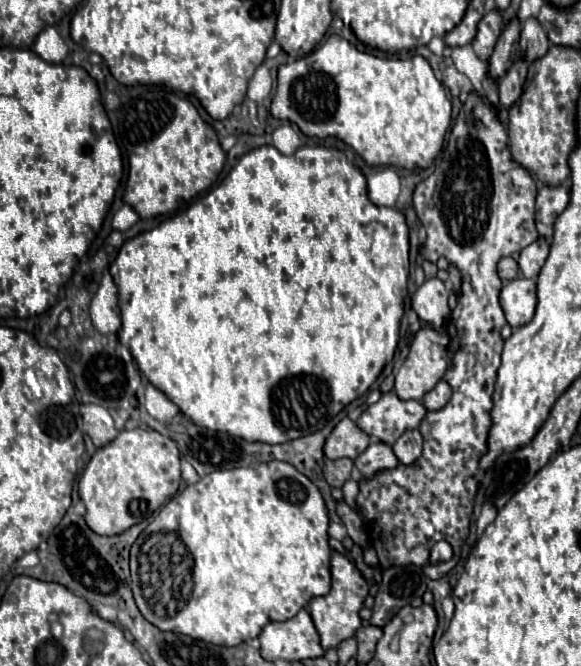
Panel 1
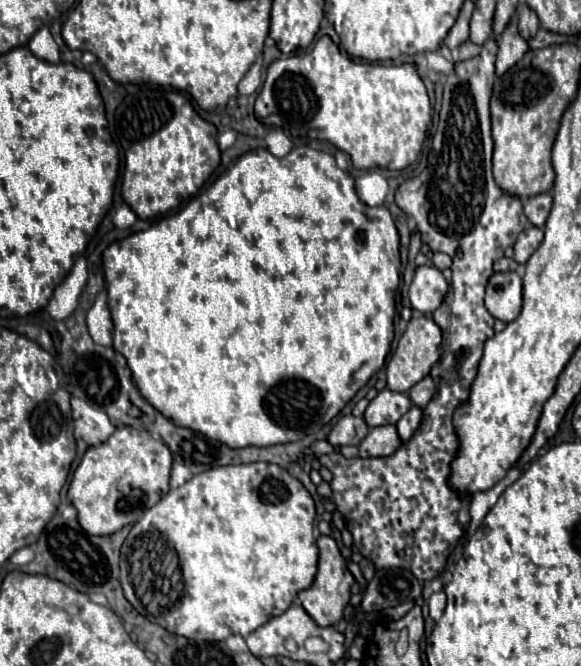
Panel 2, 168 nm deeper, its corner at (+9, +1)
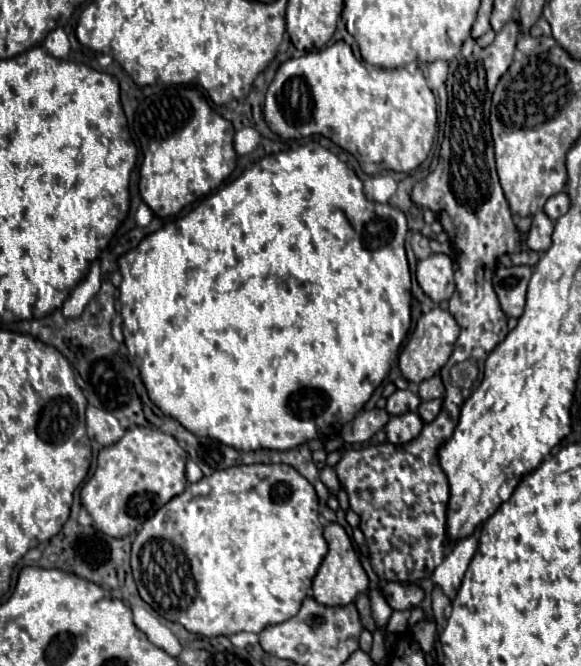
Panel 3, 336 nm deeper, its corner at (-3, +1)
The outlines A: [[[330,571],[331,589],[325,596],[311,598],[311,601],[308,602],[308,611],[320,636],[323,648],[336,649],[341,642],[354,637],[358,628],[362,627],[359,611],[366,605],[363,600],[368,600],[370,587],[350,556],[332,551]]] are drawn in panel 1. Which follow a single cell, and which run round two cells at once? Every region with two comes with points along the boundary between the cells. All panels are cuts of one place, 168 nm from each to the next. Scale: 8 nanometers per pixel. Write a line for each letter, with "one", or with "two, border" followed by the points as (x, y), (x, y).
A: one

